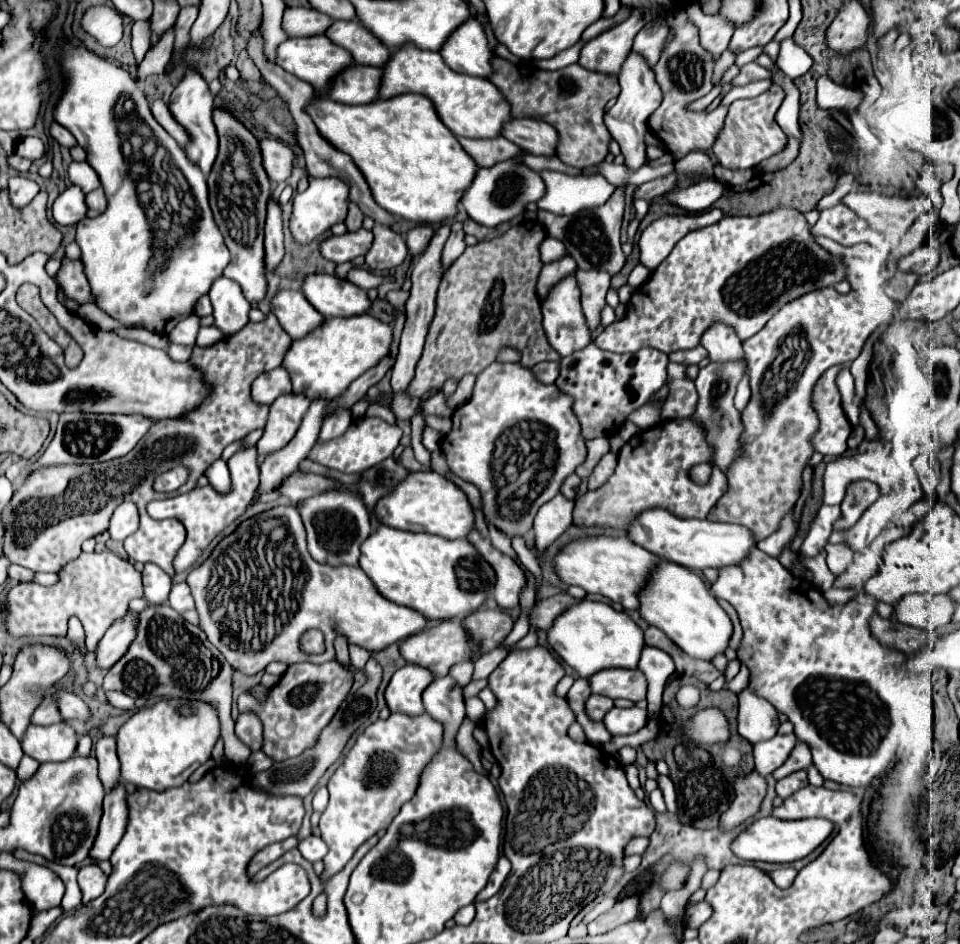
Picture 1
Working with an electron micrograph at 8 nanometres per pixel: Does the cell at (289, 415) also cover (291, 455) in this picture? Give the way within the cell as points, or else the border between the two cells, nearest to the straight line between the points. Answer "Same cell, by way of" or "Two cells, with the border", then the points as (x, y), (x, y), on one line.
Two cells, with the border (266, 455), (285, 448), (286, 444), (293, 440), (294, 434), (300, 428), (311, 401)

